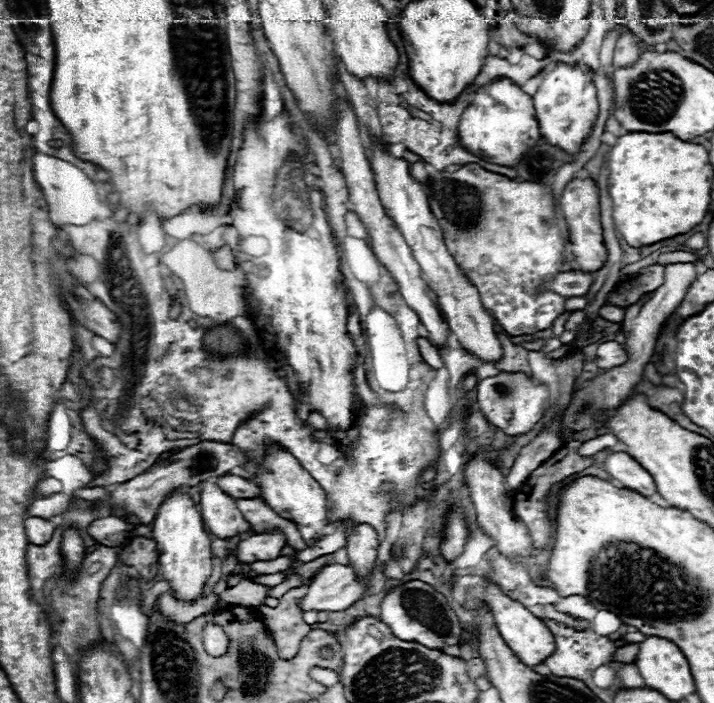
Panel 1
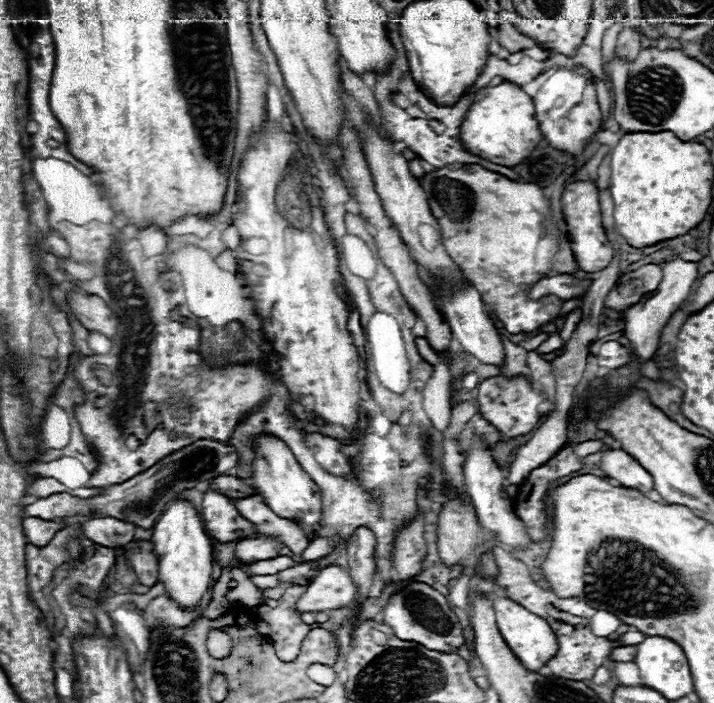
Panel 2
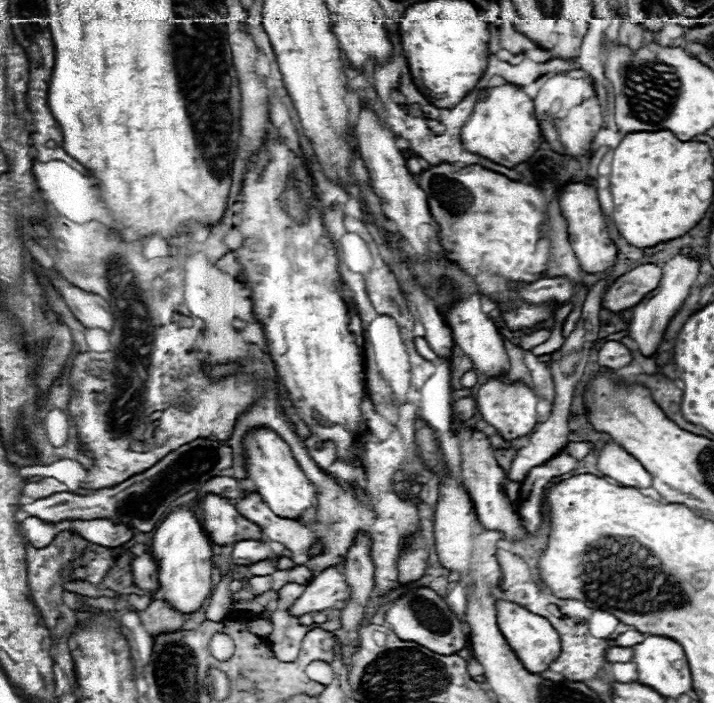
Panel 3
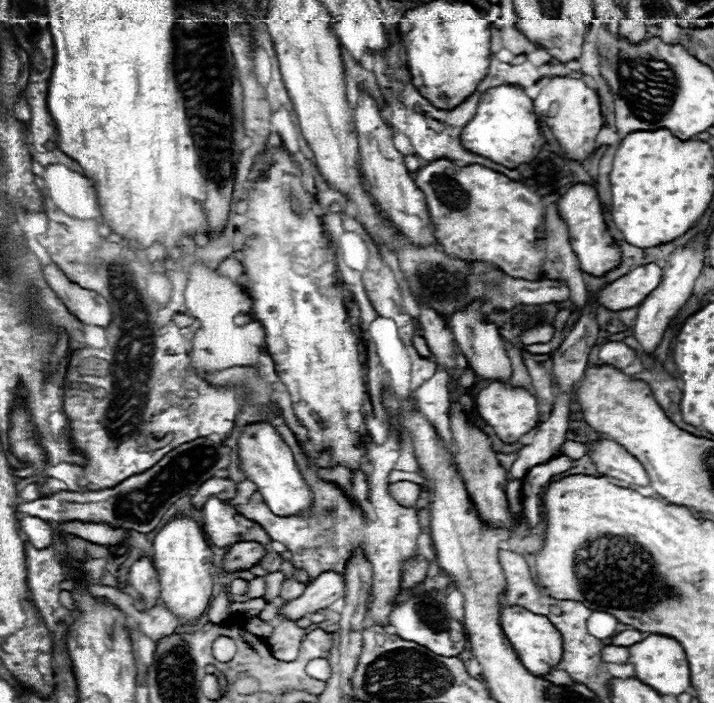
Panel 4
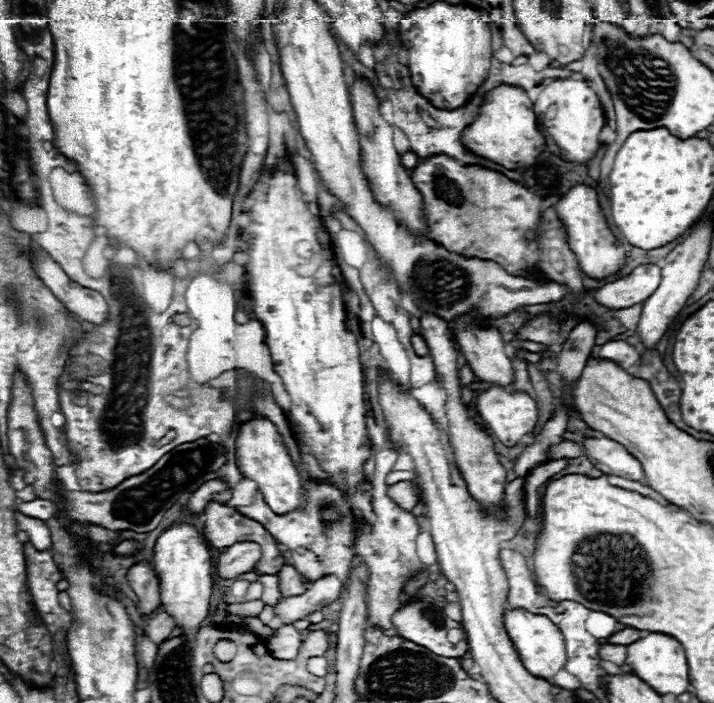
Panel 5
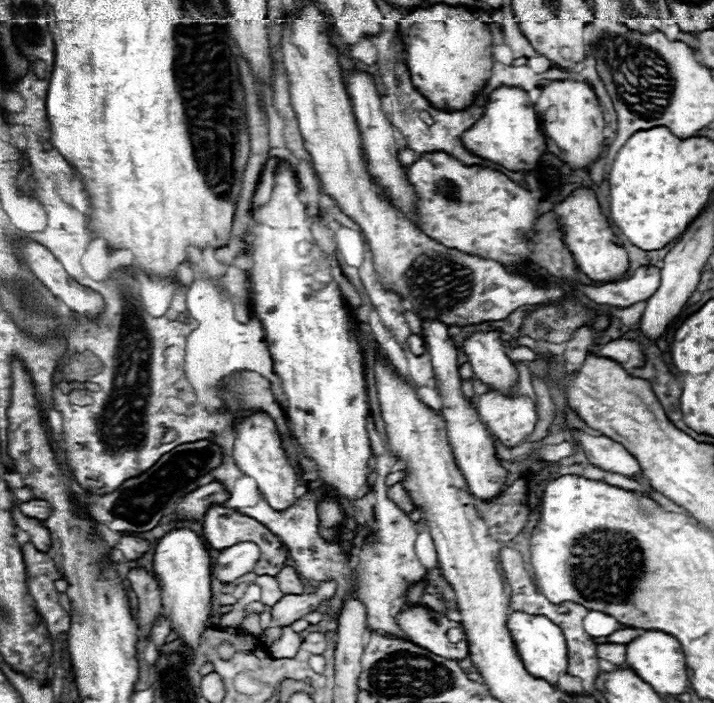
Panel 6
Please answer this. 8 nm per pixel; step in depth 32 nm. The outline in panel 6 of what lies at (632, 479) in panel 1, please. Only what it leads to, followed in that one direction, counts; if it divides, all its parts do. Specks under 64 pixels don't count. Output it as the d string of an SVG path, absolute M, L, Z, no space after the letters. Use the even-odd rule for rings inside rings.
M574 430L572 434L578 438L580 448L594 466L606 472L622 474L626 478L636 478L642 474L638 460L622 444L616 444L616 440L606 436L592 436L586 432L574 432Z

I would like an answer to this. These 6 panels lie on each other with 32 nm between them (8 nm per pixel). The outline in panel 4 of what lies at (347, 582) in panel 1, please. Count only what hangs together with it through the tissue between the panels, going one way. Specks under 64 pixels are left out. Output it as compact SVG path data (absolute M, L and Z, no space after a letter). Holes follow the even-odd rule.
M322 572L316 580L306 584L306 590L302 596L298 596L296 600L292 600L290 604L286 604L282 608L282 612L292 618L298 620L306 614L324 610L328 606L332 606L332 602L336 602L338 598L344 598L344 578L336 572Z

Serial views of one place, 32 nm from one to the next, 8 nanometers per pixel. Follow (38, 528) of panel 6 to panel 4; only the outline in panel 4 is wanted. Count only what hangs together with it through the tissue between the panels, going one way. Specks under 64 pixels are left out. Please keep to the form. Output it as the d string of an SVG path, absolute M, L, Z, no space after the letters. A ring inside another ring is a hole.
M24 516L20 520L20 528L22 532L28 536L28 542L34 548L48 548L52 544L52 526L40 518L32 518L32 516Z

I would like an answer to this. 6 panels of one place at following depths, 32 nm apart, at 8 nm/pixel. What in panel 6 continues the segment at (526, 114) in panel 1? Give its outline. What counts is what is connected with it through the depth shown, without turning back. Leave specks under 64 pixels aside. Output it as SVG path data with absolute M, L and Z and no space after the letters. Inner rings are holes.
M500 86L484 106L482 118L462 134L462 144L476 156L496 162L508 170L532 170L546 152L546 136L538 124L534 104L522 88Z

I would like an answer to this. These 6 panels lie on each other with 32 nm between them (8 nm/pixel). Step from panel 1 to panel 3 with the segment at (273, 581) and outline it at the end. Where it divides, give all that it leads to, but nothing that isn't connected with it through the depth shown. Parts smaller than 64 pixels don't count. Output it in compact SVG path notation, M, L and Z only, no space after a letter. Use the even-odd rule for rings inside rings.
M270 575L268 576L254 576L250 579L249 581L253 593L256 596L260 596L261 594L263 594L264 592L266 592L266 590L269 590L272 586L272 578Z

